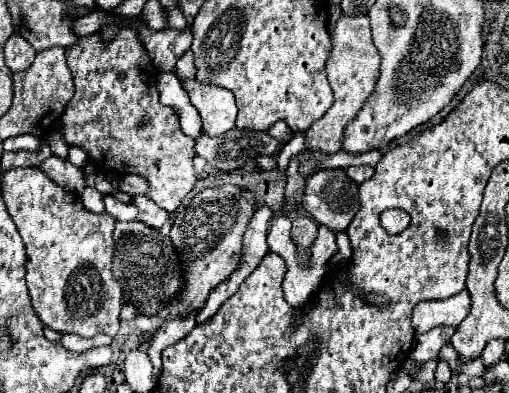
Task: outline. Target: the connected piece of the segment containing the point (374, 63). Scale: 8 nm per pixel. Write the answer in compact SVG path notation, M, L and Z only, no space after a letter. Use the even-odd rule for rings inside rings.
M341 16L335 34L333 34L333 50L327 60L327 76L333 88L333 106L307 130L307 148L321 152L339 152L341 150L341 134L345 126L357 116L357 110L367 102L369 94L377 84L377 70L381 66L381 54L371 40L371 26L367 16Z

